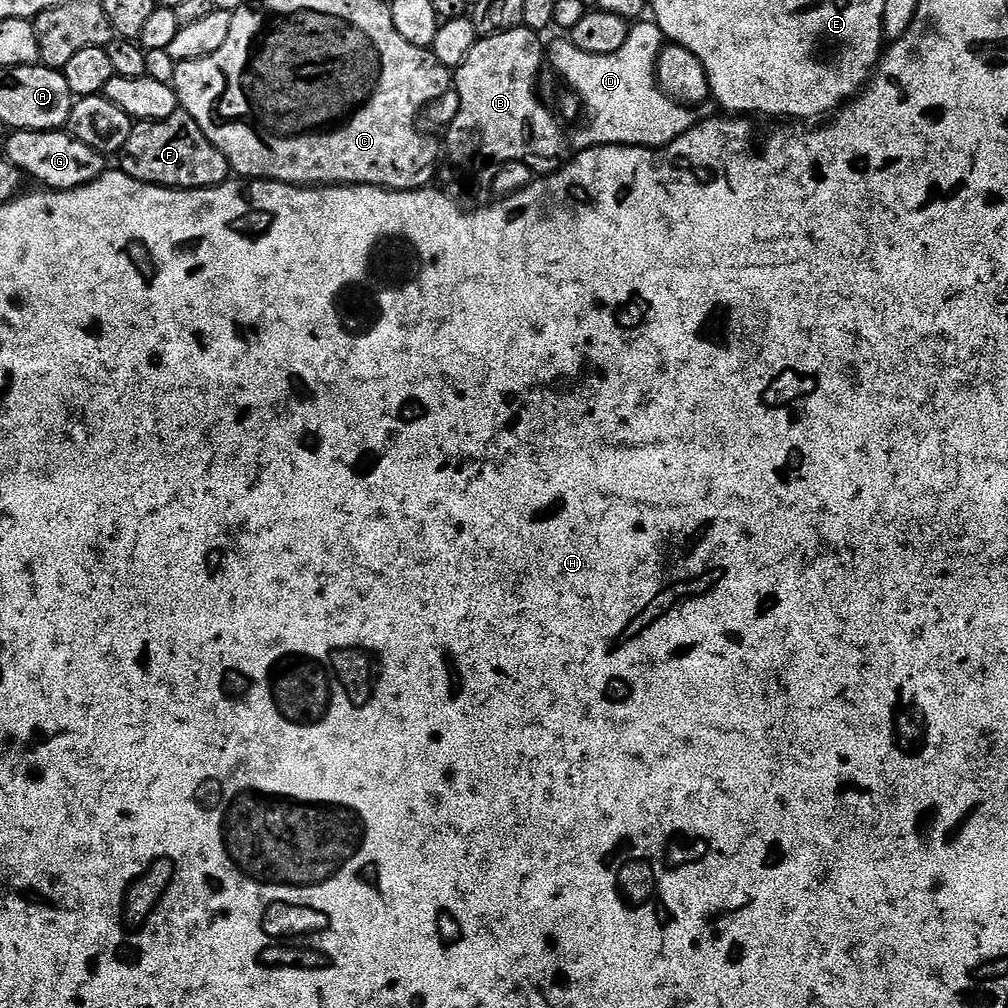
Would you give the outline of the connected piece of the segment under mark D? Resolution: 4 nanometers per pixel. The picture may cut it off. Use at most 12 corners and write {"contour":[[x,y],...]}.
{"contour":[[628,31],[612,54],[571,39],[552,66],[580,99],[573,151],[628,140],[646,120],[646,82],[663,94],[650,31]]}

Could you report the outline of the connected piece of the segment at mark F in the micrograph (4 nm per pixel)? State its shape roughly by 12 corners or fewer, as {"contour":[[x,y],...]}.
{"contour":[[183,110],[133,123],[119,171],[213,188],[226,158]]}

